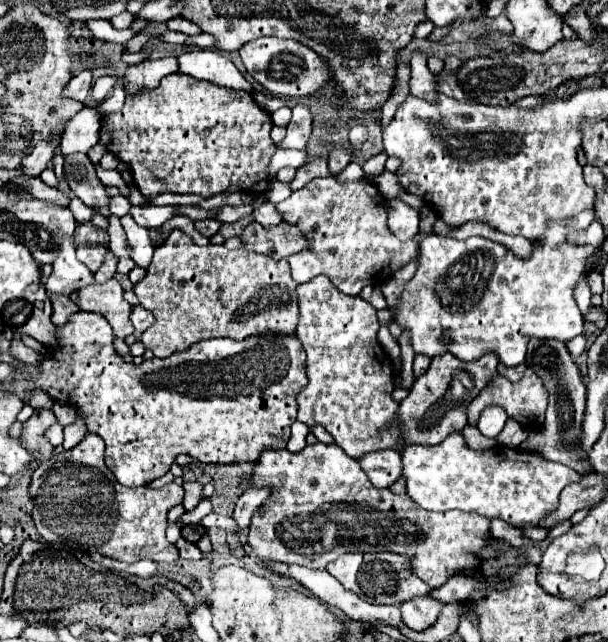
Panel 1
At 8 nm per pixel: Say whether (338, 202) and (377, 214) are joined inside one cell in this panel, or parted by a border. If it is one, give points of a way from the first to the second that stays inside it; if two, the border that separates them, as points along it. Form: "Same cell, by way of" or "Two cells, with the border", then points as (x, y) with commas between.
Same cell, by way of (355, 206)

